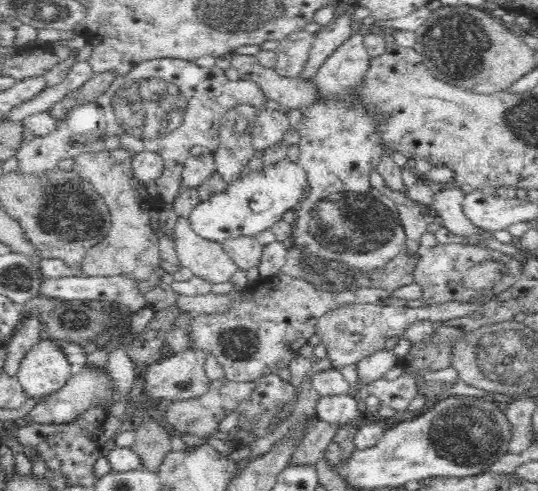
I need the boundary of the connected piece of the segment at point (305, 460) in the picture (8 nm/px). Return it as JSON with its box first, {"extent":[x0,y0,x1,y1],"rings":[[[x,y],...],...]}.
{"extent":[288,421,336,467],"rings":[[[318,421],[314,425],[314,430],[303,436],[303,440],[293,450],[288,467],[313,467],[317,464],[323,458],[332,438],[336,435],[336,429],[336,426]]]}

